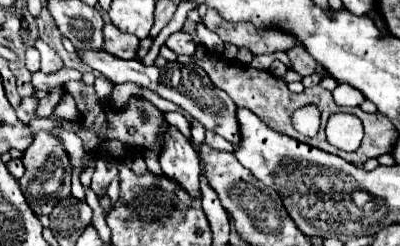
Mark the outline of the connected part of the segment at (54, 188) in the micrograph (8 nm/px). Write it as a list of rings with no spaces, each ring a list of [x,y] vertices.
[[[39,132],[33,140],[33,144],[25,150],[23,156],[23,166],[25,166],[25,174],[19,180],[23,194],[27,198],[27,202],[31,204],[31,210],[37,216],[49,216],[53,206],[67,200],[71,196],[71,164],[69,164],[69,156],[63,150],[63,144],[51,136],[51,132]]]

